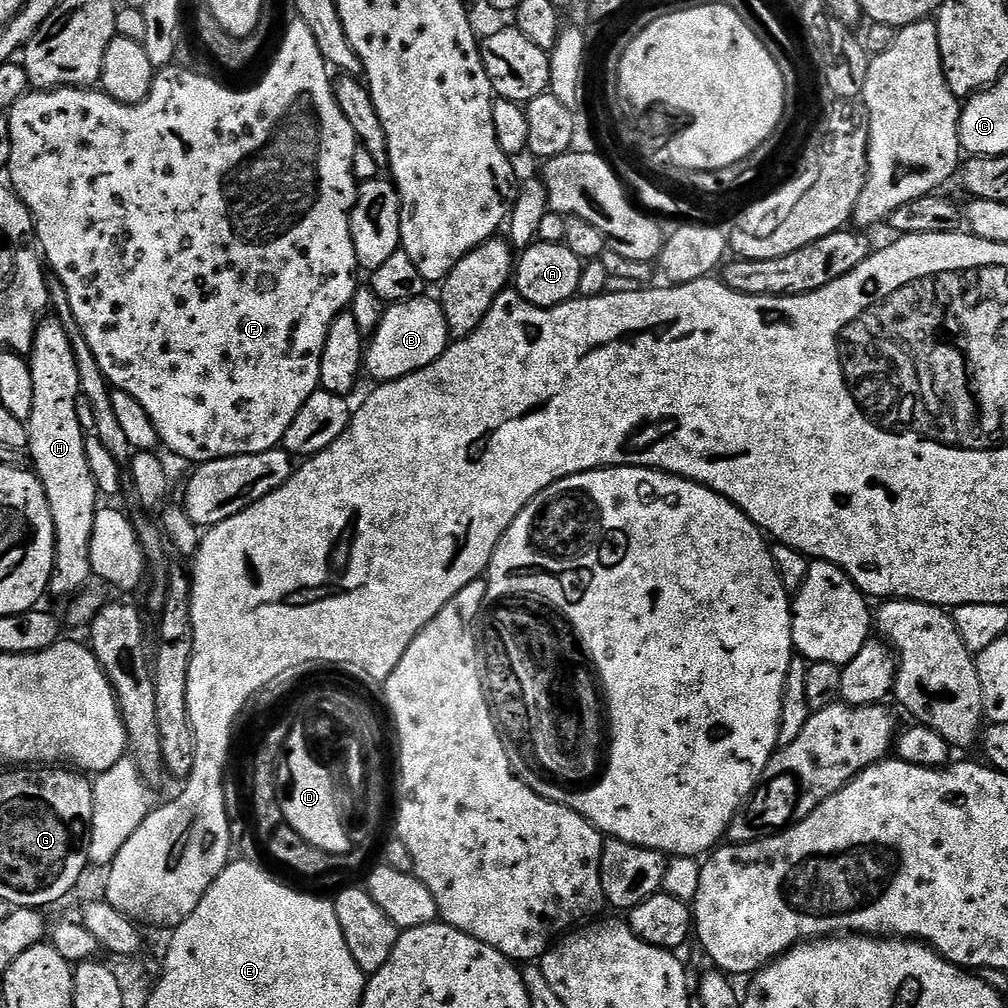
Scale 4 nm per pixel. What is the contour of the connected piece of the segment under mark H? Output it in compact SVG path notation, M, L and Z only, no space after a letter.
M44 318L37 324L28 365L34 378L34 410L30 410L30 418L26 422L26 452L32 455L31 467L46 490L46 502L50 502L56 539L56 557L48 592L72 598L85 591L89 587L88 580L93 579L90 534L94 530L98 493L94 476L86 463L86 429L78 422L76 413L76 399L81 395L78 367L71 340L59 320Z

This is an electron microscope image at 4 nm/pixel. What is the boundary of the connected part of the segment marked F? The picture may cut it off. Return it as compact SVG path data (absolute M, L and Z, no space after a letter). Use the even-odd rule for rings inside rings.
M299 18L293 19L293 24L285 30L284 37L280 40L280 49L277 50L276 57L273 58L272 65L268 68L268 73L253 88L248 88L245 92L235 92L232 88L223 88L218 81L211 80L210 77L203 76L200 72L191 72L188 68L176 67L169 66L159 69L152 77L150 94L145 100L137 104L119 104L118 101L107 96L102 90L86 88L53 88L51 90L29 91L28 95L23 96L7 113L12 145L10 146L10 162L6 169L6 175L9 176L7 179L16 195L24 201L24 204L32 212L34 236L35 239L40 239L39 251L42 253L47 267L51 271L52 268L56 271L53 272L55 279L62 282L62 286L66 290L66 298L70 298L70 310L74 310L74 318L78 322L78 326L81 327L81 332L85 336L86 342L89 343L90 350L93 351L94 358L97 359L98 366L101 367L101 372L109 385L113 389L130 394L130 398L134 398L138 402L138 406L142 406L142 410L146 410L146 414L150 414L150 422L154 422L154 430L158 430L158 438L163 447L168 447L174 455L181 456L184 460L193 460L191 463L199 466L218 458L262 454L270 451L271 448L281 447L286 430L290 430L290 422L294 422L294 414L298 414L298 410L302 410L306 398L310 398L310 394L314 394L320 388L322 350L326 346L330 326L336 315L351 305L358 287L358 281L356 281L358 265L354 242L352 241L352 231L350 230L350 222L352 221L350 213L352 207L356 205L358 187L356 175L352 172L352 163L358 141L354 134L354 126L350 126L346 114L342 114L342 106L338 106L338 102L334 98L333 77L318 50L318 42L314 42L314 34L310 34L306 22L302 22Z

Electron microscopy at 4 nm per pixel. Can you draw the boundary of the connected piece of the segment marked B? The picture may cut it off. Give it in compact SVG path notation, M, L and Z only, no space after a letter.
M421 294L415 300L389 304L378 330L371 333L364 353L363 371L373 376L373 381L383 382L406 378L434 362L448 349L450 337L448 323L439 299Z

